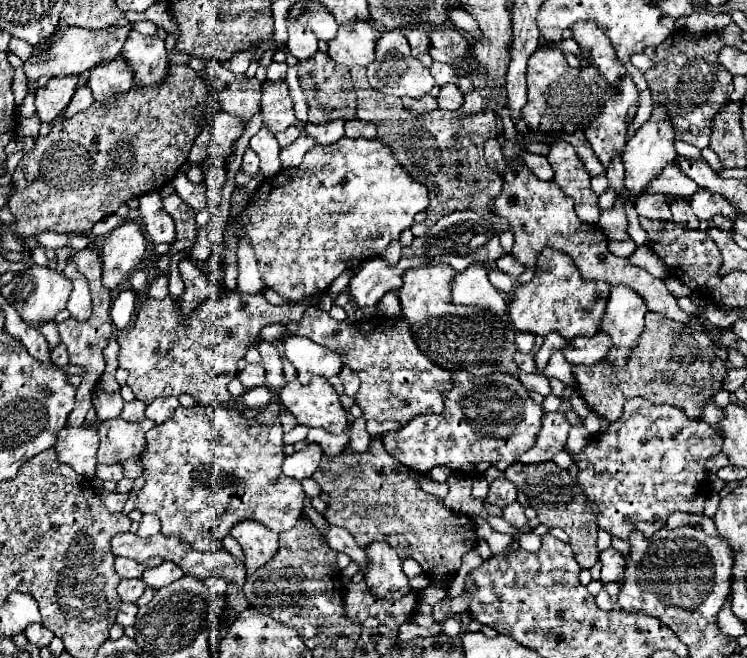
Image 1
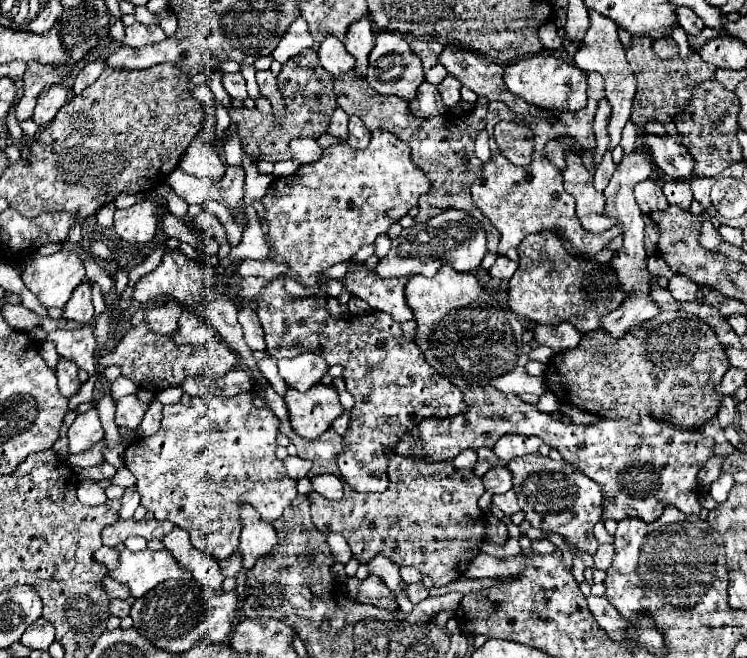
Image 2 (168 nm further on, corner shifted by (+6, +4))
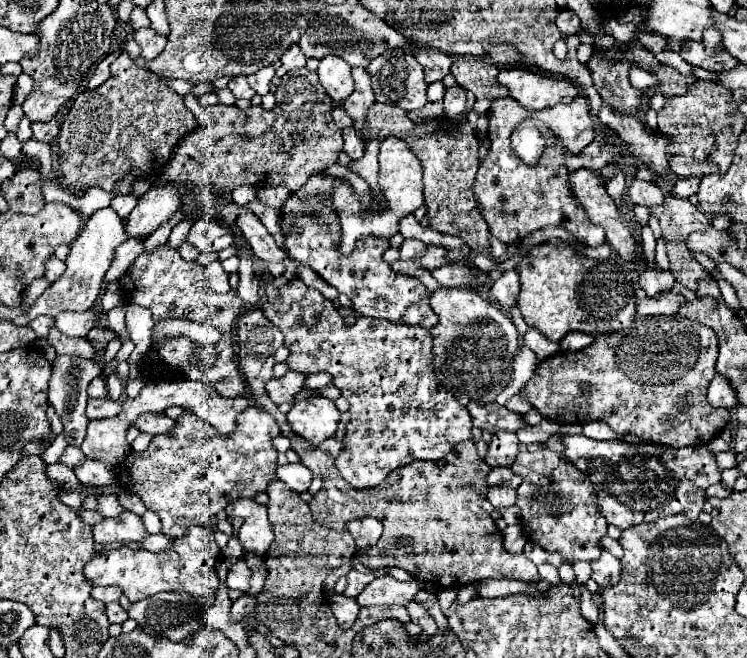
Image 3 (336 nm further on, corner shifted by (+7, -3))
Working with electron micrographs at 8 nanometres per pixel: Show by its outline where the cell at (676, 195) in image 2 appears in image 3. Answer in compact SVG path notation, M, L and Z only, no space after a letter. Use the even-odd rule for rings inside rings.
M689 176L689 178L681 178L677 184L675 184L675 190L673 190L673 196L681 196L681 198L689 198L697 192L699 188L699 182L701 182L701 176Z

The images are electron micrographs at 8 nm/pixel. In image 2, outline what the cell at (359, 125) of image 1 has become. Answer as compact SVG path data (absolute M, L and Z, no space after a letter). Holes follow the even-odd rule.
M350 117L350 125L348 125L348 145L352 145L354 149L364 149L370 141L370 131L364 127L360 117Z

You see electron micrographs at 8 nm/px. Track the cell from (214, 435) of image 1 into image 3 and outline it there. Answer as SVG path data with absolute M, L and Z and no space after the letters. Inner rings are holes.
M249 406L239 416L237 430L229 436L221 436L211 424L205 424L197 414L187 412L177 418L177 428L173 428L173 432L155 436L147 450L131 450L121 462L121 468L117 468L117 480L125 490L137 494L147 506L147 510L159 514L163 524L161 532L175 540L181 538L189 526L203 526L205 522L209 522L209 518L221 512L229 502L237 498L255 498L259 492L267 490L267 486L275 480L277 470L277 450L271 446L271 440L279 434L281 432L273 416L257 406Z

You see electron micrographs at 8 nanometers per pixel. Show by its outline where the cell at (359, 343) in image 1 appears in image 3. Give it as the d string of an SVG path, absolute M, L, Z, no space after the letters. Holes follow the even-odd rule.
M295 280L279 288L279 300L275 304L263 304L265 316L285 334L285 348L289 350L287 366L301 374L327 372L333 376L333 384L347 398L351 420L343 438L345 450L337 458L337 468L343 478L355 488L371 488L385 480L387 472L409 464L413 460L441 460L455 444L471 438L471 416L467 408L453 398L435 378L433 372L433 340L431 332L421 326L395 324L377 318L357 318L353 326L347 326L333 302L311 290L303 280Z

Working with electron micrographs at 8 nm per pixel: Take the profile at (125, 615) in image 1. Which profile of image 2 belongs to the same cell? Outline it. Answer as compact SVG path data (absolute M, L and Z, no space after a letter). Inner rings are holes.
M112 599L110 601L110 613L116 617L128 617L130 615L130 603L122 601L122 599Z

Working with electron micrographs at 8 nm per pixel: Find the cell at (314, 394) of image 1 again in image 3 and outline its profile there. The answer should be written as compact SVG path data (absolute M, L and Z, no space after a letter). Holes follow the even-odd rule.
M307 398L293 404L291 412L287 414L287 422L297 436L305 438L311 446L317 446L335 434L339 416L341 412L333 400Z

